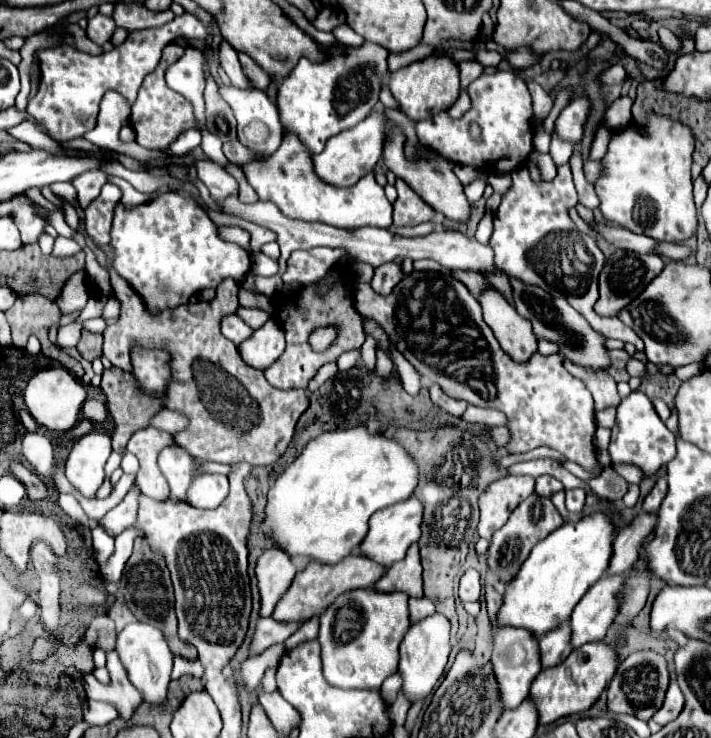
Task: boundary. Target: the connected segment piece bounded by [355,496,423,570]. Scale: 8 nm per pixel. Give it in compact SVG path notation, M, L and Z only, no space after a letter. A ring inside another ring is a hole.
M415 496L403 500L395 506L375 512L373 518L369 520L369 532L365 536L365 542L361 542L361 546L357 546L355 554L365 554L365 558L373 558L373 562L377 562L379 566L385 566L385 570L387 570L389 566L393 566L393 562L399 562L401 558L405 558L407 548L419 540L421 516L423 516L423 506Z

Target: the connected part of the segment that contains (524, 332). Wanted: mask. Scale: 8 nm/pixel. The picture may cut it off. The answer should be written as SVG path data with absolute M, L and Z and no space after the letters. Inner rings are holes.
M485 288L477 296L483 318L499 340L501 348L515 360L525 362L537 350L537 338L533 338L533 326L529 326L527 318L521 318L497 290Z

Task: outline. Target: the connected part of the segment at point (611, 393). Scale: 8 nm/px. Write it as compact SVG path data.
M563 358L565 360L565 368L581 378L587 388L591 390L593 394L593 400L597 404L597 410L601 408L607 408L607 406L613 406L613 404L619 404L619 394L617 394L617 384L615 380L611 378L611 374L607 370L593 370L589 366L581 366L581 364L575 364L571 362L569 358Z

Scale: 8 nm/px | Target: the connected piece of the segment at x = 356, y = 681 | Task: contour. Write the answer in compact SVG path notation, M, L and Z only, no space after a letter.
M351 590L341 594L319 618L323 676L329 684L349 690L379 690L385 678L395 674L399 644L409 630L407 594L379 594L373 590Z

